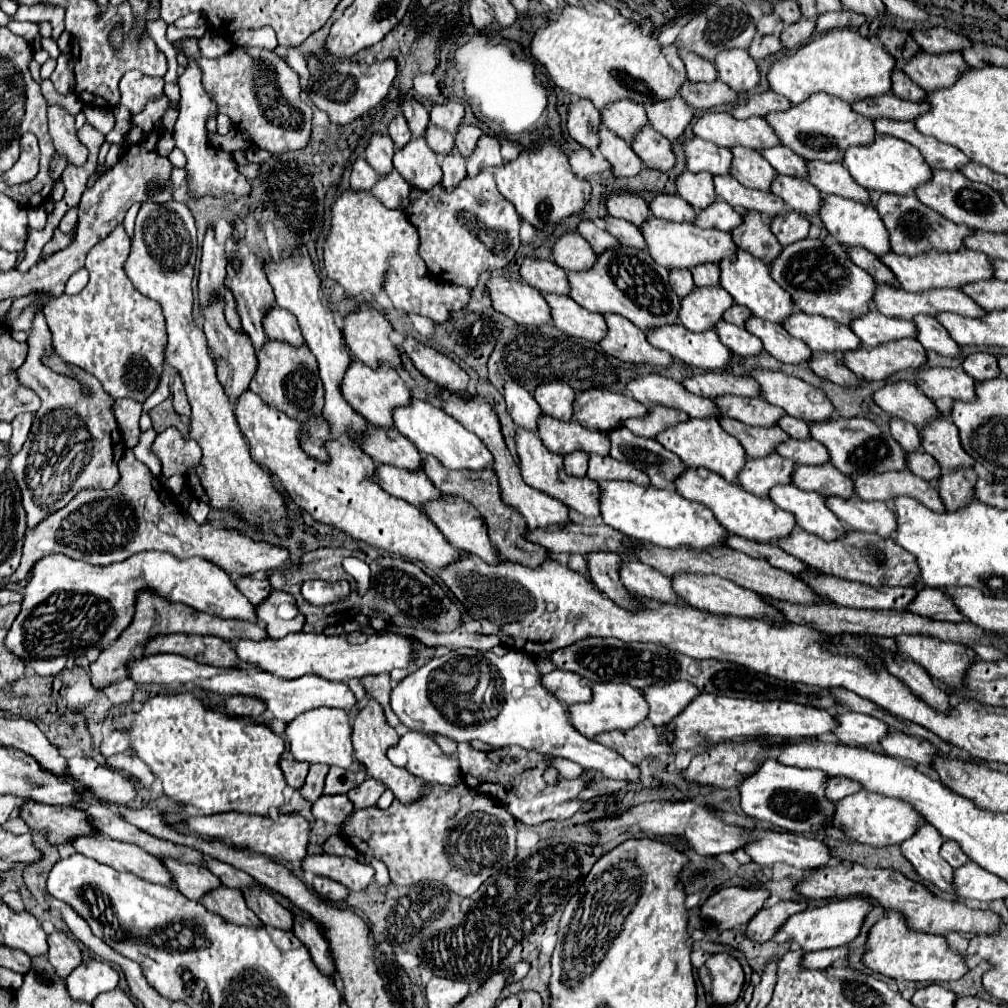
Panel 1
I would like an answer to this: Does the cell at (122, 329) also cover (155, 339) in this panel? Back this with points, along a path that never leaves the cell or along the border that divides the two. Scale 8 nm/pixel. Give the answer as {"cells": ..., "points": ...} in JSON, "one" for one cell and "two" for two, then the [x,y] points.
{"cells":"one","points":[[129,336],[149,332]]}

